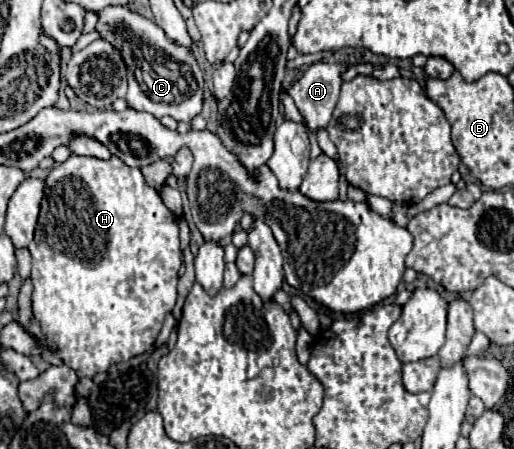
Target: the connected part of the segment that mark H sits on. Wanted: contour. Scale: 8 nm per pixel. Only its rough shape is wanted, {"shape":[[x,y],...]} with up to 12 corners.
{"shape":[[140,169],[44,189],[32,313],[78,377],[176,305],[178,221]]}

